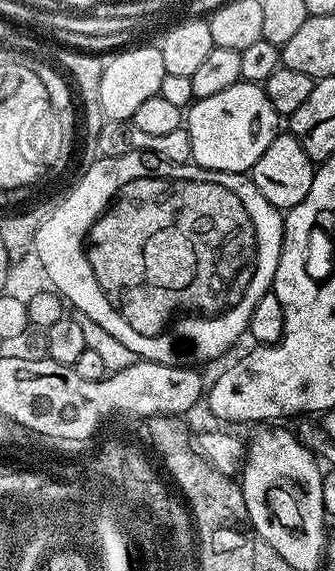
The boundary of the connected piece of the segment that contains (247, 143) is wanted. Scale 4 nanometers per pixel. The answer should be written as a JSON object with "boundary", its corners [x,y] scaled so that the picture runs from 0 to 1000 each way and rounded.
{"boundary":[[[704,142],[678,159],[654,159],[645,166],[618,166],[618,173],[585,173],[558,193],[558,224],[570,243],[570,282],[579,289],[603,289],[609,296],[639,296],[669,303],[740,305],[755,289],[809,257],[809,243],[833,231],[833,203],[809,173],[776,147],[749,142]]]}

